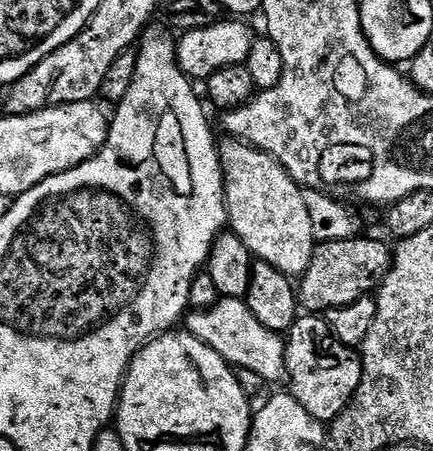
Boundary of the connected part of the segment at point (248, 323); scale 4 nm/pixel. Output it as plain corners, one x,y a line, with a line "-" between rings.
224,298
206,310
195,310
185,318
186,331
215,348
229,365
248,368
266,381
282,381
285,378
285,343
280,333
269,331
263,326
244,299

